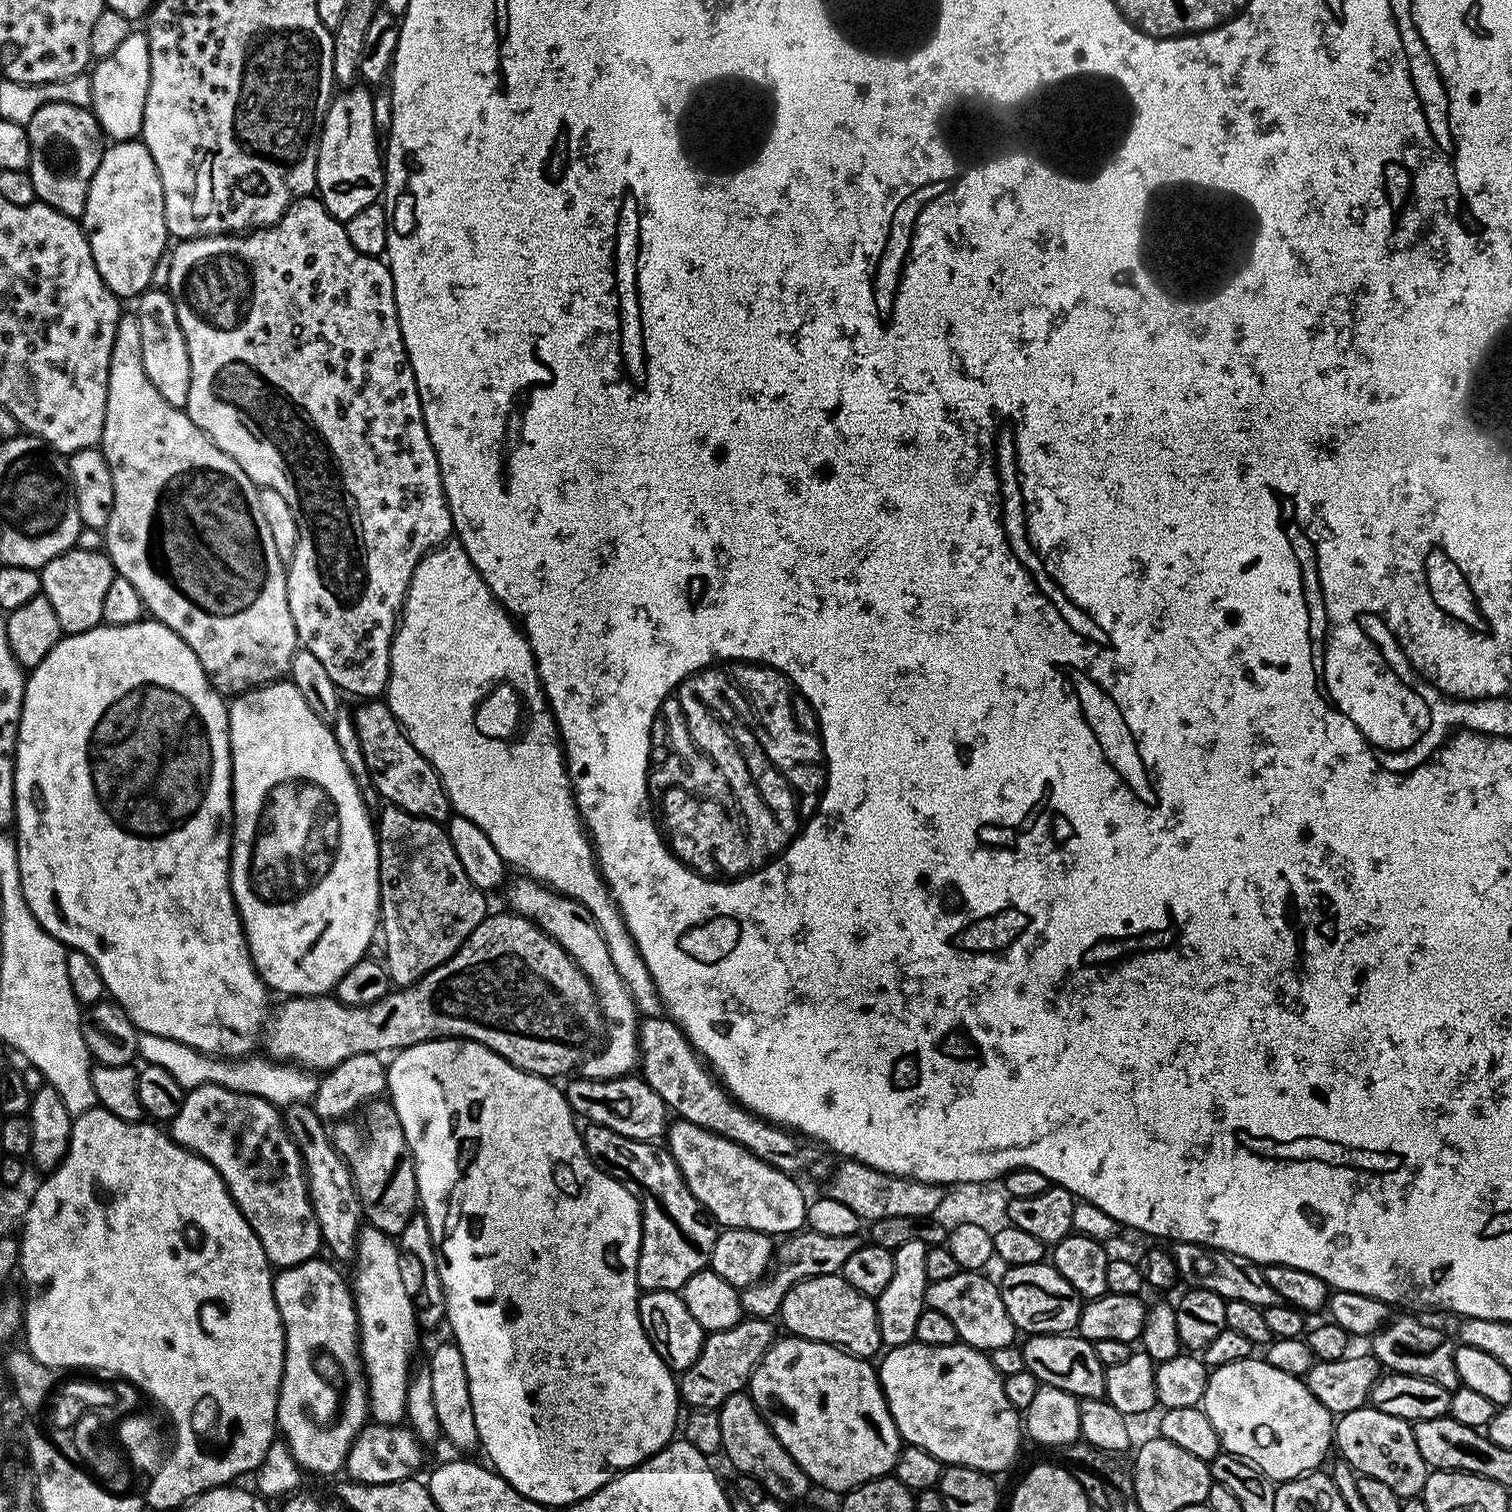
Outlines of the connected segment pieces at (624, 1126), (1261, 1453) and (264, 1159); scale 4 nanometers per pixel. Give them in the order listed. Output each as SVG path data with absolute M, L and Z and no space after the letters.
M629 1074L616 1080L579 1079L569 1079L566 1087L568 1104L577 1117L585 1116L588 1124L606 1126L631 1140L656 1142L659 1136L661 1139L665 1135L670 1123L670 1110L639 1075Z
M1262 1358L1239 1360L1230 1362L1230 1366L1211 1369L1202 1407L1218 1434L1221 1449L1248 1461L1274 1482L1297 1480L1317 1471L1328 1456L1328 1447L1331 1449L1334 1444L1333 1413L1328 1412L1314 1394L1310 1394L1301 1377L1286 1374L1286 1370L1274 1370L1274 1366Z
M203 1084L185 1095L182 1110L170 1122L170 1135L175 1144L182 1145L218 1170L238 1210L242 1210L246 1222L250 1222L254 1234L258 1234L258 1242L262 1242L262 1250L266 1250L269 1264L277 1269L289 1268L313 1259L319 1253L316 1251L321 1251L320 1227L312 1209L304 1163L277 1105L250 1094L226 1090L217 1084Z

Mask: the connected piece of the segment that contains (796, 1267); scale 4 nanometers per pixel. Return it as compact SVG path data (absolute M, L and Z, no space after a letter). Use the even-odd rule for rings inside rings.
M804 1230L799 1233L787 1235L781 1245L780 1243L773 1251L772 1263L764 1276L760 1277L750 1287L741 1289L740 1304L745 1313L753 1319L771 1319L780 1310L781 1300L793 1285L799 1281L807 1280L810 1277L834 1276L843 1271L846 1259L855 1250L860 1250L865 1237L861 1233L854 1235L834 1235L818 1234L811 1230Z

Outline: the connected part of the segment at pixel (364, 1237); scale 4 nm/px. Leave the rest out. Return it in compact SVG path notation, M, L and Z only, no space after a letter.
M371 1226L361 1227L356 1233L356 1254L351 1265L350 1287L356 1301L356 1327L358 1329L358 1355L362 1361L362 1372L366 1377L366 1399L371 1419L378 1424L398 1424L405 1419L404 1407L408 1393L408 1378L412 1351L416 1348L416 1335L422 1332L416 1323L414 1306L406 1286L402 1286L402 1273L398 1270L400 1249L393 1237Z

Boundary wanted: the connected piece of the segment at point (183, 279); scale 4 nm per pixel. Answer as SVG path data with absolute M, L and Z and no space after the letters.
M315 195L295 200L282 219L269 228L257 228L247 234L195 236L193 240L181 240L175 246L177 248L171 249L170 282L166 291L172 295L178 326L182 326L186 350L190 354L188 417L222 451L230 454L256 485L278 490L278 494L286 498L290 510L294 510L298 542L292 559L286 564L286 590L297 641L322 662L326 674L330 674L341 693L360 696L356 698L383 697L388 691L392 635L396 633L400 609L408 596L410 578L420 559L453 535L452 515L444 496L438 458L428 437L414 370L404 348L392 272L383 259L354 250L350 238L346 238L343 223L334 219Z

